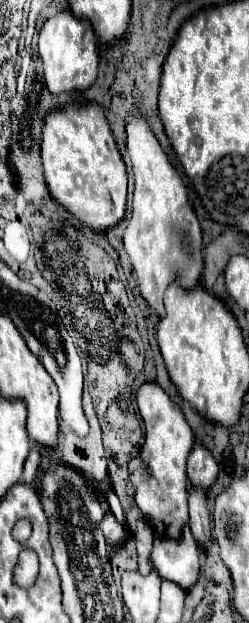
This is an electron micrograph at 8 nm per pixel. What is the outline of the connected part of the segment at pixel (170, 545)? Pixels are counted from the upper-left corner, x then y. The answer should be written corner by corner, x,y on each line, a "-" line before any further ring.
186,525
180,541
156,539
152,543
152,553
150,553
152,567
162,579
168,579
184,587
184,591
192,589
194,583
198,581
200,559
198,559
198,545
194,545
194,541
196,539
192,537
190,527

